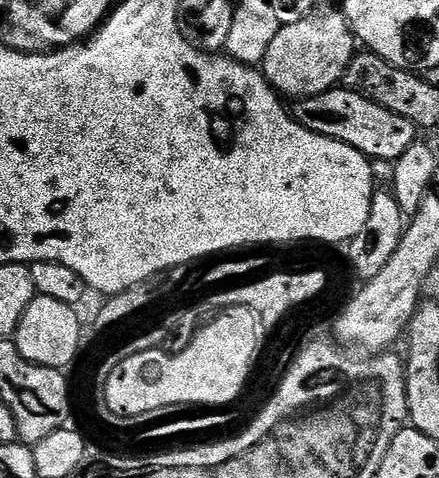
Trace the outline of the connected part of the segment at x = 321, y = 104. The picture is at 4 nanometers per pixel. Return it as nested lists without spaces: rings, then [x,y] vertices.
[[[337,85],[331,91],[323,91],[322,94],[309,99],[299,100],[295,107],[294,118],[306,129],[358,149],[369,161],[377,161],[376,159],[394,161],[402,157],[402,153],[406,153],[410,145],[418,142],[418,128],[410,121],[406,121],[406,117],[390,113],[390,109],[349,91],[343,85]]]

